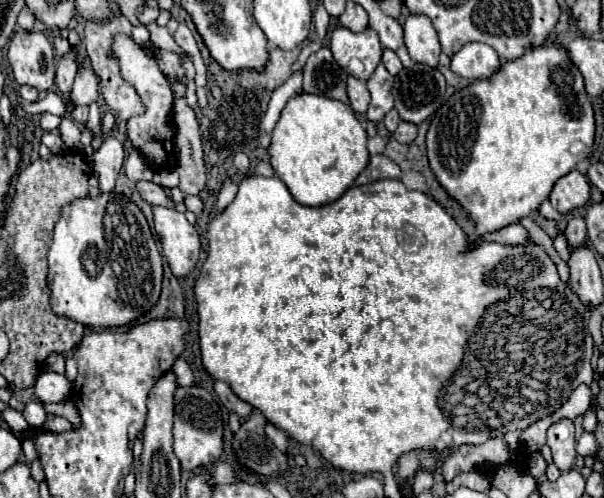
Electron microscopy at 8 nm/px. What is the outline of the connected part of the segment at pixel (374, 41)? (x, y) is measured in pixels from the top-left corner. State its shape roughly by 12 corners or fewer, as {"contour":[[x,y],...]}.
{"contour":[[338,26],[330,36],[334,60],[348,68],[360,60],[366,82],[380,64],[382,46],[372,28],[350,32]]}

